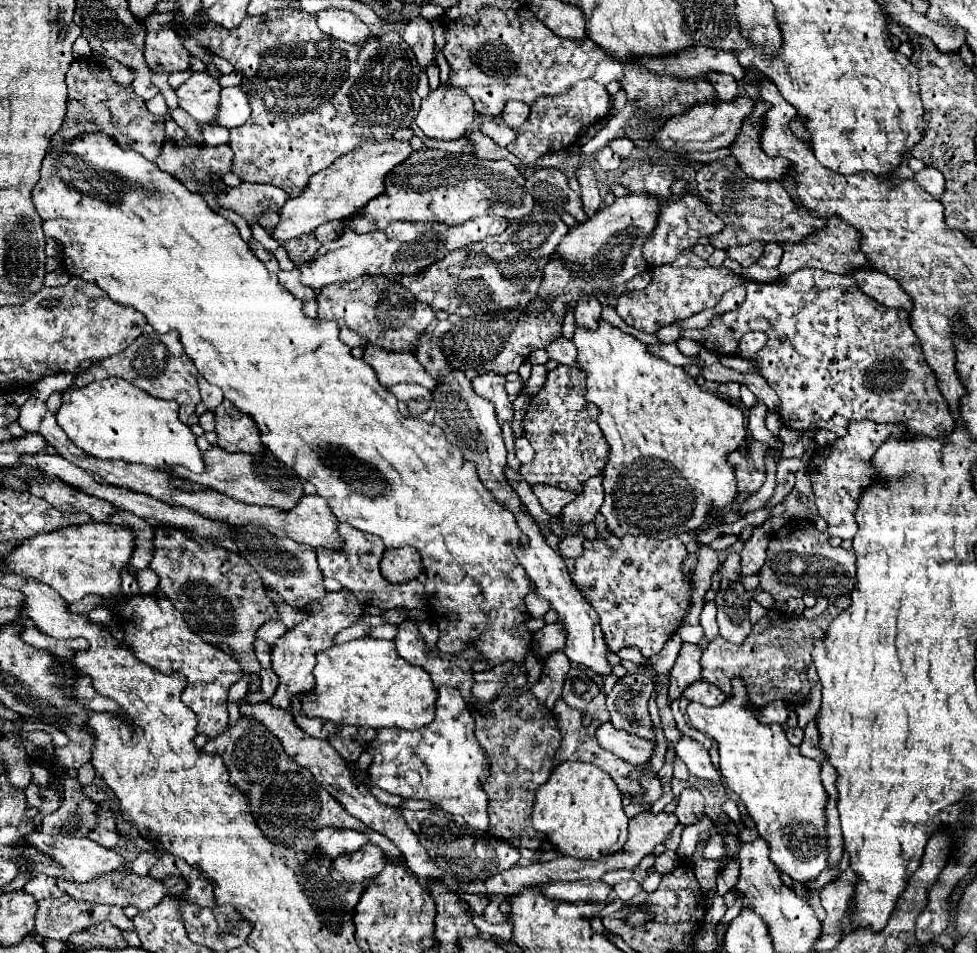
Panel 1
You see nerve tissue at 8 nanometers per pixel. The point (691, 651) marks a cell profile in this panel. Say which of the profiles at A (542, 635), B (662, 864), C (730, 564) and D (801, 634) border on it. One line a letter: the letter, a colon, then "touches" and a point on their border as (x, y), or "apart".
A: apart
B: apart
C: apart
D: touches (701, 666)

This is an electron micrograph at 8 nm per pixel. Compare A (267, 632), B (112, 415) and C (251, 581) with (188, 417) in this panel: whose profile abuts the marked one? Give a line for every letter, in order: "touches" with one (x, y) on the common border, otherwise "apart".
A: apart
B: touches (140, 389)
C: apart

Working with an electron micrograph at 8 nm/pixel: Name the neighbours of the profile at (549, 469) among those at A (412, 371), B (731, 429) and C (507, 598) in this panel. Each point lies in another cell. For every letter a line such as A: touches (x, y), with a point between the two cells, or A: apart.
A: apart
B: touches (597, 417)
C: apart

